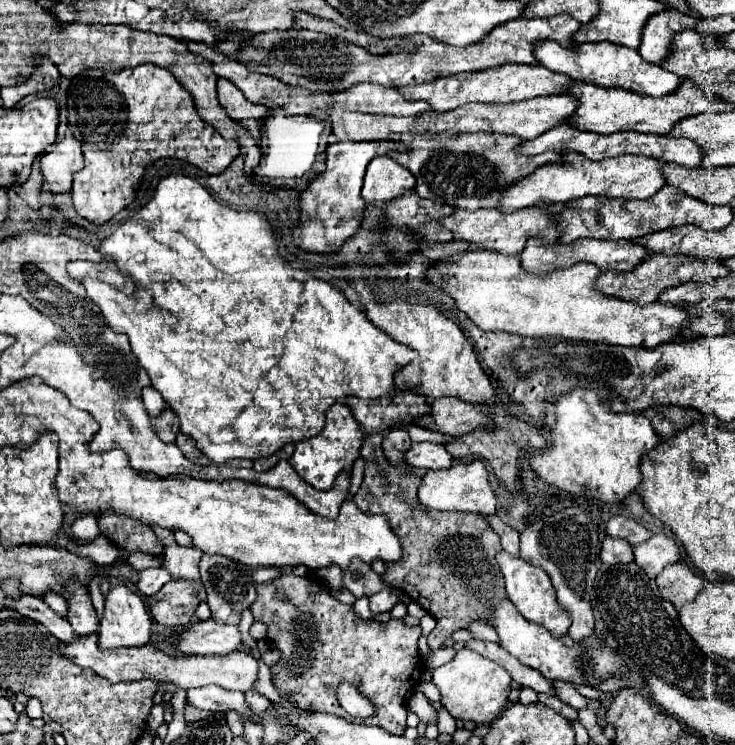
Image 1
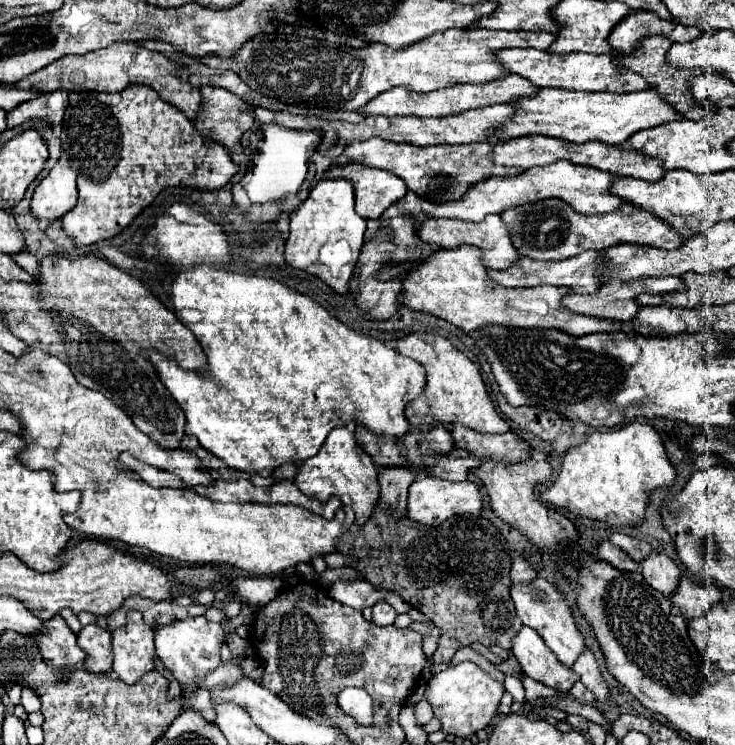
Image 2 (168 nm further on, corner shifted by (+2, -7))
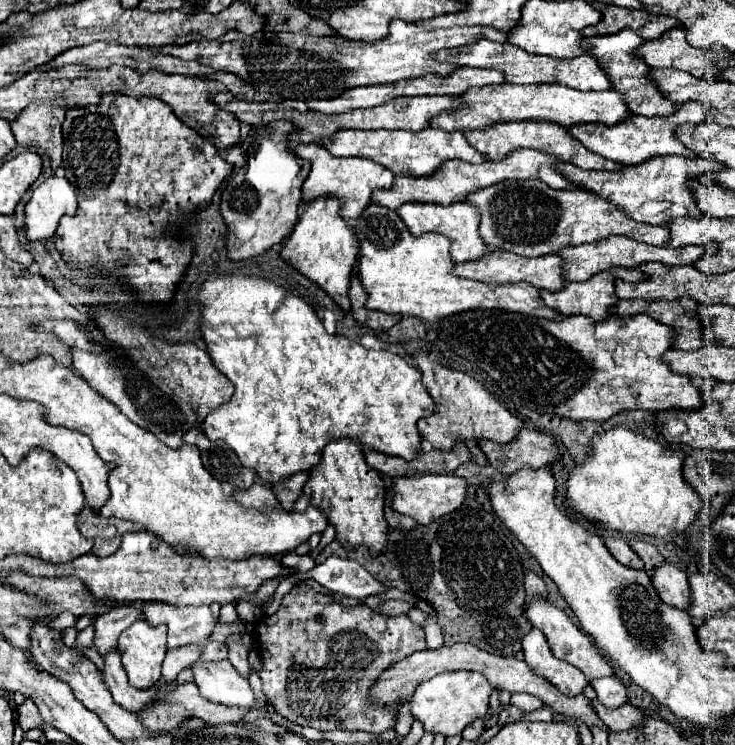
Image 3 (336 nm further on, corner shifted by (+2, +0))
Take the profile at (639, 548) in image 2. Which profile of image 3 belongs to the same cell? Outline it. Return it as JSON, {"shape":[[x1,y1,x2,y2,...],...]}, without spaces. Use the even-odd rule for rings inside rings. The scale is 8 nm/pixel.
{"shape":[[631,540,629,544,633,546,633,550,635,550,635,552,641,556,641,560,645,562,645,570,647,570,647,572,655,570,657,566,661,566,661,564,665,562,663,556,659,554,659,550,657,550,653,544,641,542,641,540]]}

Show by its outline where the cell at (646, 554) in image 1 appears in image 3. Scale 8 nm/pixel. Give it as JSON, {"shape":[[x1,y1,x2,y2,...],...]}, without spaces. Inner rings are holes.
{"shape":[[661,564,659,570,653,570,653,586,657,590,657,596,667,602,669,606,675,606,679,610,689,610,691,606,691,588,687,582,687,574,671,564]]}

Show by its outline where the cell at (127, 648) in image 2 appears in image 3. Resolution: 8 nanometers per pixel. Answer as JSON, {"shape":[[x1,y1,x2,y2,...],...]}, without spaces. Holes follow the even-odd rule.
{"shape":[[137,620,121,632,117,650,131,686,147,690,159,682,161,664,167,652,165,638,165,626,149,626,145,620]]}

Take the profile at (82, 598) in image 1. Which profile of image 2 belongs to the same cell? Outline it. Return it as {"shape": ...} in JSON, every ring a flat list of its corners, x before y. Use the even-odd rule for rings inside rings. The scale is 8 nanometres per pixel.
{"shape":[[99,625,83,627,77,635,79,647,89,653,89,669,91,673,107,673,111,669,111,633,107,629,101,629]]}

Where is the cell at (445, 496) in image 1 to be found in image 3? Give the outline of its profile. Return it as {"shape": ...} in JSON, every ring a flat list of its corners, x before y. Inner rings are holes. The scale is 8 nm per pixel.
{"shape":[[423,474,411,478,395,478,391,486,391,508,399,514,411,516,419,524,429,524,457,510,465,502,465,486,467,482,455,474]]}

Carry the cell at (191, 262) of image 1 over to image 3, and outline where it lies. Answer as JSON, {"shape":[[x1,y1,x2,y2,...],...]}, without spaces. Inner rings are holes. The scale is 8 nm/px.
{"shape":[[221,276,215,280,207,280,199,294,199,304,201,304,201,312,203,312,203,320,201,320,201,332,203,332,203,340,207,344,207,352,213,360,213,364,233,382,235,386,235,394,233,394,233,402,231,404,221,404,213,414,209,414,205,418,205,422,201,424,201,430,211,438,211,440,225,440,235,454,239,456,241,464,245,468,251,468,259,474,261,480,269,482,269,484,277,484,285,478,291,478,297,472,311,472,319,462,321,462,321,452,323,448,335,440,335,438,351,438,353,442,359,442,371,450,383,452,383,454,391,454,391,456,399,456,403,460,413,460,417,458,419,450,421,450,421,434,417,430,417,422,421,418,427,418,435,412,435,402,431,400,431,396,427,394,423,382,421,382,421,372,417,368,411,368,401,356,391,354,387,350,367,350,365,346,361,346,355,340,349,340,345,336,333,336,327,334,321,320,317,318,317,314,313,312,313,308,309,304,305,304,301,298,293,296,291,292,287,292,285,288,267,282,263,278,251,278,251,276]]}

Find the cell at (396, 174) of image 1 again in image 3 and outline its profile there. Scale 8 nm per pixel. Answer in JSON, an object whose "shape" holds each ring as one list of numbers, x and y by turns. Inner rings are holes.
{"shape":[[293,144,291,152,297,154,299,158,305,158,311,162,311,172,307,176,307,180,303,182,303,202,309,204,317,198,323,196,333,196,333,198,341,198,341,210,339,216,341,218,359,218,361,212,365,210,365,206,371,204,371,194,375,188,389,188,393,184,395,174,373,162,373,160,365,160,365,158,335,158,331,156,323,146,319,144]]}

